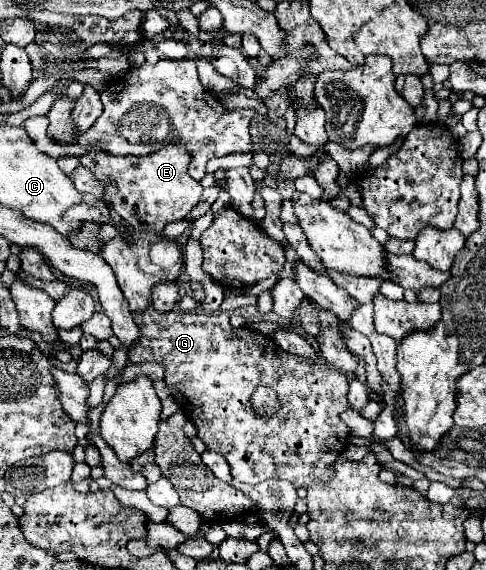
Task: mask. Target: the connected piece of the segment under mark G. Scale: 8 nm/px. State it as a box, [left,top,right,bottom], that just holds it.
[129,305,349,487]

